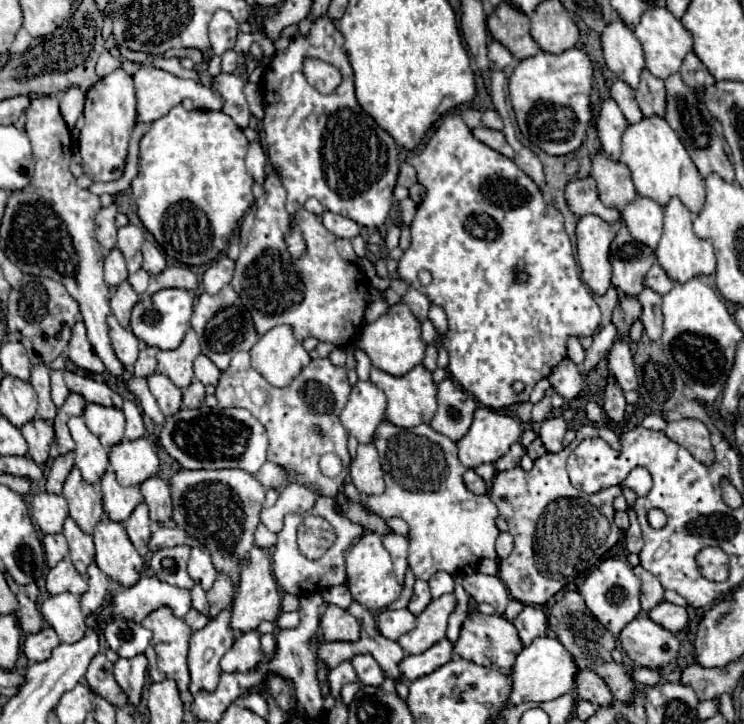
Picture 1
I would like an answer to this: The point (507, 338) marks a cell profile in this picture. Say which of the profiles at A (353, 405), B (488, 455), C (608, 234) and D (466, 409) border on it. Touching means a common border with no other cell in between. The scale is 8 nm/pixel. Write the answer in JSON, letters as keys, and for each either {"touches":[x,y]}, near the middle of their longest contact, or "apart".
{"A":"apart","B":{"touches":[488,407]},"C":{"touches":[579,271]},"D":{"touches":[464,388]}}

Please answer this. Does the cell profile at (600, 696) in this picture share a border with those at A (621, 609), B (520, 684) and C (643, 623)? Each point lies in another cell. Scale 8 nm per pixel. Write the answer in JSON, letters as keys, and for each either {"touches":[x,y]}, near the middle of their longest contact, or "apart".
{"A":"apart","B":{"touches":[575,680]},"C":"apart"}

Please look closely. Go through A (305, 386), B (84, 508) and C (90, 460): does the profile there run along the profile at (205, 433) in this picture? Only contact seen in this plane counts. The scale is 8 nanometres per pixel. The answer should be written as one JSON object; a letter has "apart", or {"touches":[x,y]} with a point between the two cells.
{"A":{"touches":[256,419]},"B":"apart","C":"apart"}

